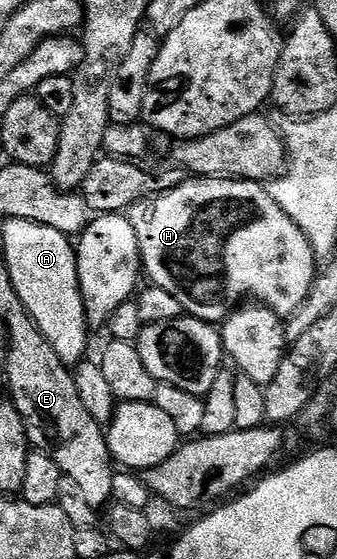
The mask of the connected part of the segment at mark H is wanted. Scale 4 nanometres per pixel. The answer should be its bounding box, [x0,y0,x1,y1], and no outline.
[128,176,316,324]

